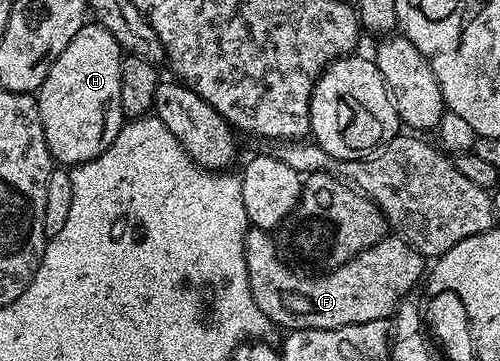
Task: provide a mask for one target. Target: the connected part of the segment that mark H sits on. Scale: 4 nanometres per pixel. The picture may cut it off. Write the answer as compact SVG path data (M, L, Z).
M94 22L84 23L77 34L73 34L69 46L57 54L57 62L49 66L49 74L45 74L45 82L41 82L37 99L39 101L39 117L41 126L45 130L45 142L51 151L52 161L63 166L84 164L109 150L113 146L113 138L123 129L125 117L121 106L121 66L124 51L120 48L117 38L109 34Z

